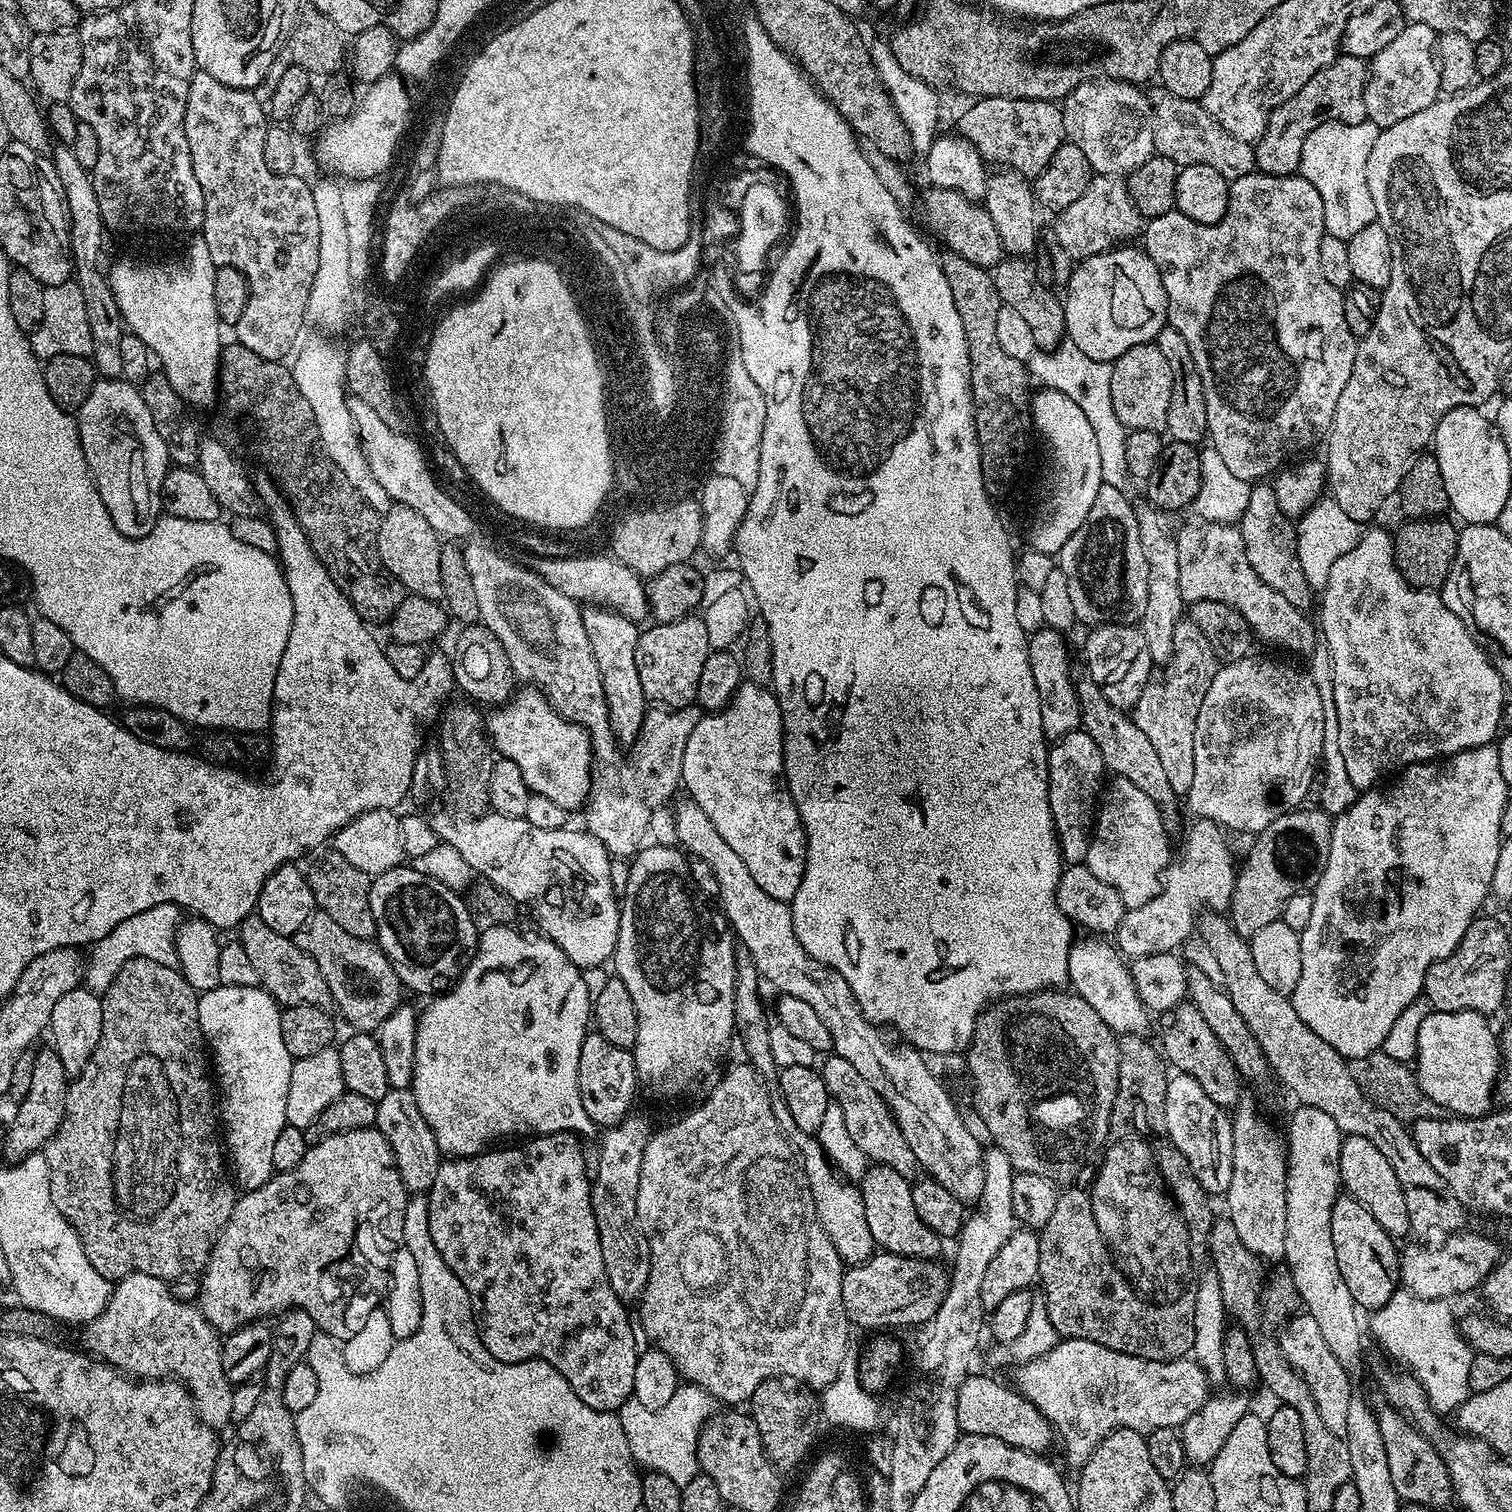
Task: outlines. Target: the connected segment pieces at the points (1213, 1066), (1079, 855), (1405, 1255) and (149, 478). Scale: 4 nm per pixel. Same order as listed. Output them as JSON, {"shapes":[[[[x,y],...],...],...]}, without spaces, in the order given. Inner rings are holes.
{"shapes":[[[[1181,1002],[1172,1011],[1163,1013],[1162,1020],[1164,1029],[1160,1032],[1159,1043],[1165,1061],[1171,1067],[1173,1064],[1177,1073],[1194,1078],[1194,1082],[1198,1082],[1198,1086],[1202,1086],[1202,1090],[1206,1090],[1206,1094],[1210,1094],[1210,1098],[1214,1098],[1220,1108],[1235,1109],[1242,1097],[1242,1077],[1230,1054],[1218,1040],[1218,1034],[1210,1030],[1206,1018],[1202,1018],[1202,1014],[1191,1002]]],[[[1077,730],[1061,736],[1048,749],[1048,801],[1056,826],[1056,841],[1060,844],[1060,855],[1065,865],[1083,864],[1088,859],[1088,851],[1092,845],[1094,821],[1098,815],[1098,801],[1105,787],[1106,769],[1102,762],[1102,753],[1098,750],[1094,738],[1083,730]]],[[[1461,1231],[1452,1234],[1445,1244],[1437,1248],[1427,1248],[1424,1242],[1412,1244],[1400,1252],[1400,1284],[1413,1296],[1439,1300],[1453,1298],[1459,1292],[1479,1289],[1485,1277],[1489,1276],[1502,1259],[1502,1251],[1486,1236],[1476,1232]],[[1461,1235],[1461,1236],[1460,1236]]],[[[123,378],[97,379],[75,417],[82,442],[82,454],[86,454],[88,469],[114,526],[124,536],[135,538],[146,535],[162,512],[160,487],[168,473],[170,461],[166,442],[162,442],[162,434],[158,434],[154,418],[150,418],[143,391]]]]}

